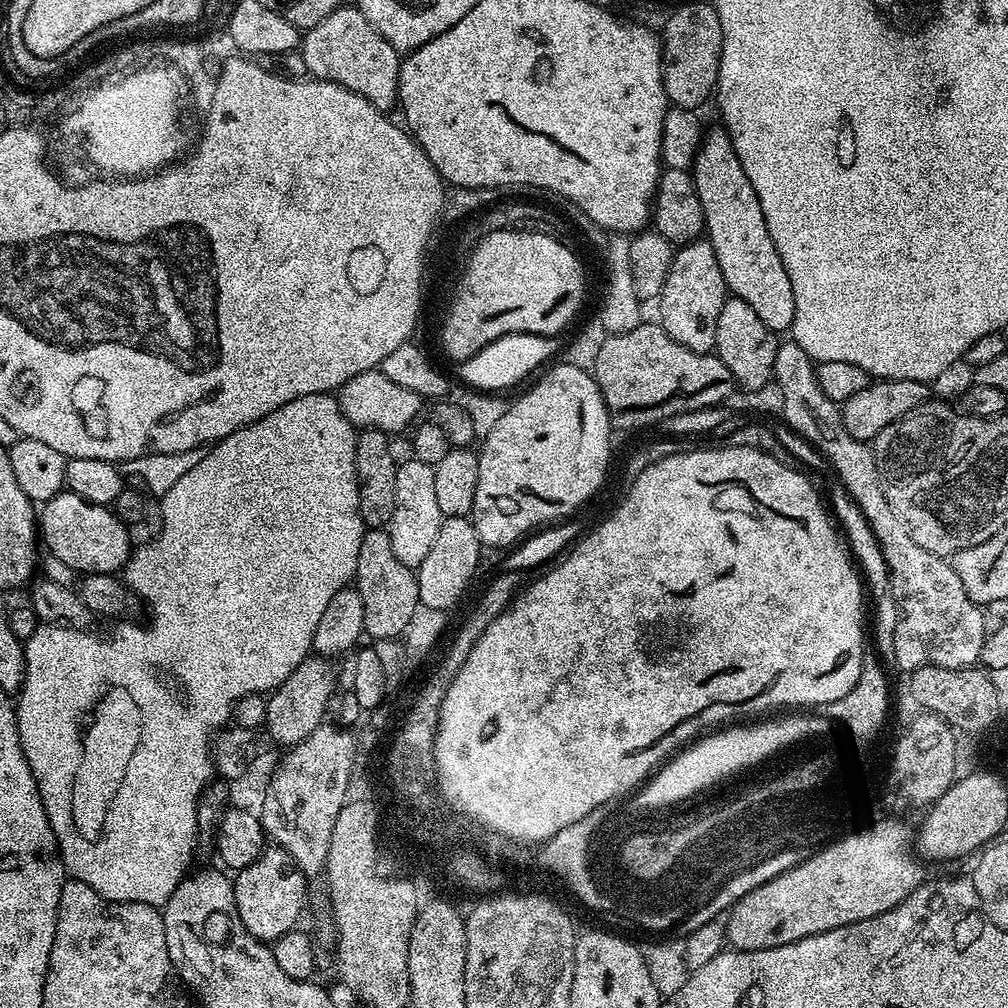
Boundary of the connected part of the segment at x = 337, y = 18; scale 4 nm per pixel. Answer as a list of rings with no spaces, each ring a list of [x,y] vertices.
[[[352,4],[340,7],[322,22],[307,29],[301,39],[300,51],[311,77],[334,81],[351,92],[366,97],[375,108],[383,112],[391,111],[390,108],[397,105],[400,53],[374,30],[359,7]]]

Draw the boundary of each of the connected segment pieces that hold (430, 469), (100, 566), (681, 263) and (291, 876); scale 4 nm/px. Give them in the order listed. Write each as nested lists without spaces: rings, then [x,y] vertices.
[[[415,458],[397,463],[396,481],[394,482],[394,514],[390,518],[386,529],[390,538],[390,546],[394,546],[394,554],[410,569],[418,569],[422,566],[426,554],[434,547],[434,538],[438,538],[438,530],[441,522],[445,520],[442,510],[438,510],[438,501],[434,491],[434,467]]]
[[[67,490],[43,501],[38,512],[38,532],[43,547],[45,544],[51,556],[62,558],[62,562],[66,562],[66,566],[70,566],[77,574],[119,573],[134,551],[128,528],[129,525],[111,507],[91,504]]]
[[[706,238],[691,240],[673,251],[670,270],[658,297],[658,323],[664,333],[674,338],[674,342],[686,346],[686,350],[711,353],[716,346],[718,314],[722,314],[722,306],[729,295],[712,243]]]
[[[265,847],[264,853],[250,866],[235,873],[232,889],[236,899],[236,915],[249,933],[259,940],[271,942],[293,931],[304,912],[304,895],[310,887],[298,862],[282,847]]]

